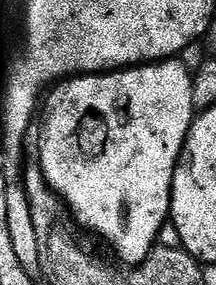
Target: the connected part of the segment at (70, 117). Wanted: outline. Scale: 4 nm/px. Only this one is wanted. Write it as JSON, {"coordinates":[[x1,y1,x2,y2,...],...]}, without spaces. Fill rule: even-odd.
{"coordinates":[[179,58,175,59,165,59,159,63,145,63,138,67,125,67,123,71,106,71,103,75,78,75,72,78,69,78,67,81,61,81,55,86,51,88,50,94,46,99,46,107,48,103,48,120,44,123,44,140,40,143,40,161,44,165,44,169,46,171,46,183,51,190,55,191,57,195,60,196,61,200,65,204,69,203,72,206,73,211,76,213,77,219,80,221,79,226,81,228,89,227,90,230,93,231,96,235,101,235,102,238,105,239,106,242,109,243,110,246,113,247,114,250,117,251,118,254,121,255,123,262,128,265,140,265,143,264,144,260,148,258,149,255,152,254,154,248,157,246,158,240,156,238,160,235,160,230,164,227,164,222,167,224,170,219,170,212,172,209,172,193,174,190,174,184,176,182,176,176,178,174,178,168,182,163,182,156,186,151,186,144,188,141,188,136,192,133,192,125,198,114,198,110,195,107,194,103,194,89,193,89,193,72,190,70,188,72,188,67,181,61]]}

